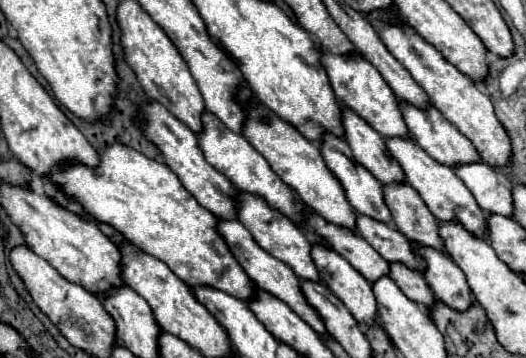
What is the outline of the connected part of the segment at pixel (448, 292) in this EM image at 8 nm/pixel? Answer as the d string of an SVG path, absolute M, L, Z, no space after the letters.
M412 244L412 246L428 262L428 270L424 278L430 284L436 300L450 304L450 308L458 308L458 312L470 308L470 304L474 302L470 286L466 282L464 272L450 260L450 256L434 248L424 248L420 244Z

